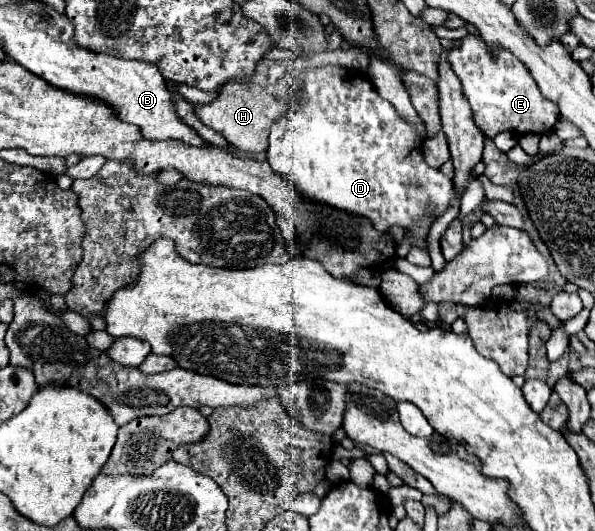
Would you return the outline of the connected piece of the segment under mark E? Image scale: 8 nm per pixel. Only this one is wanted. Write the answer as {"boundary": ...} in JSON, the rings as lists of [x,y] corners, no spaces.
{"boundary":[[[468,34],[448,50],[446,58],[464,86],[476,126],[486,136],[492,138],[504,130],[516,130],[520,134],[544,134],[550,132],[558,122],[558,106],[540,94],[538,84],[534,82],[528,68],[508,50],[500,46],[490,48],[480,36]]]}

